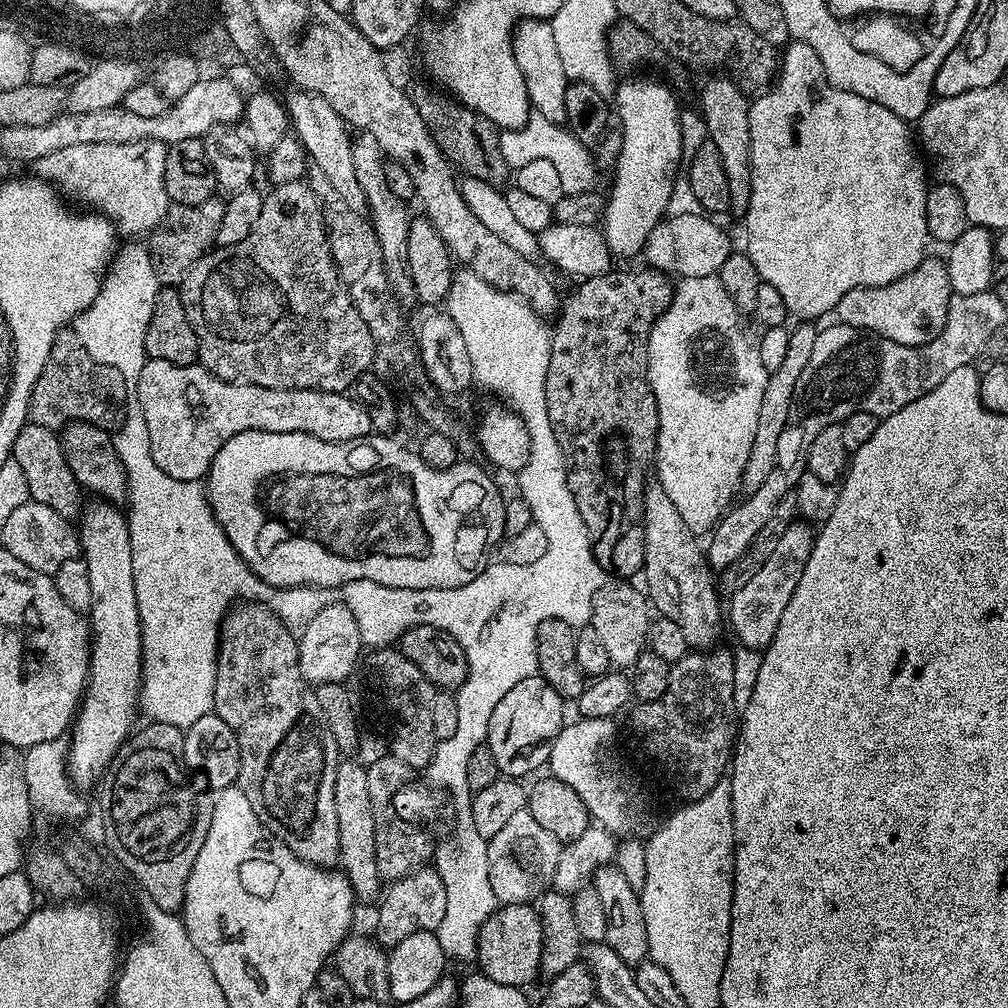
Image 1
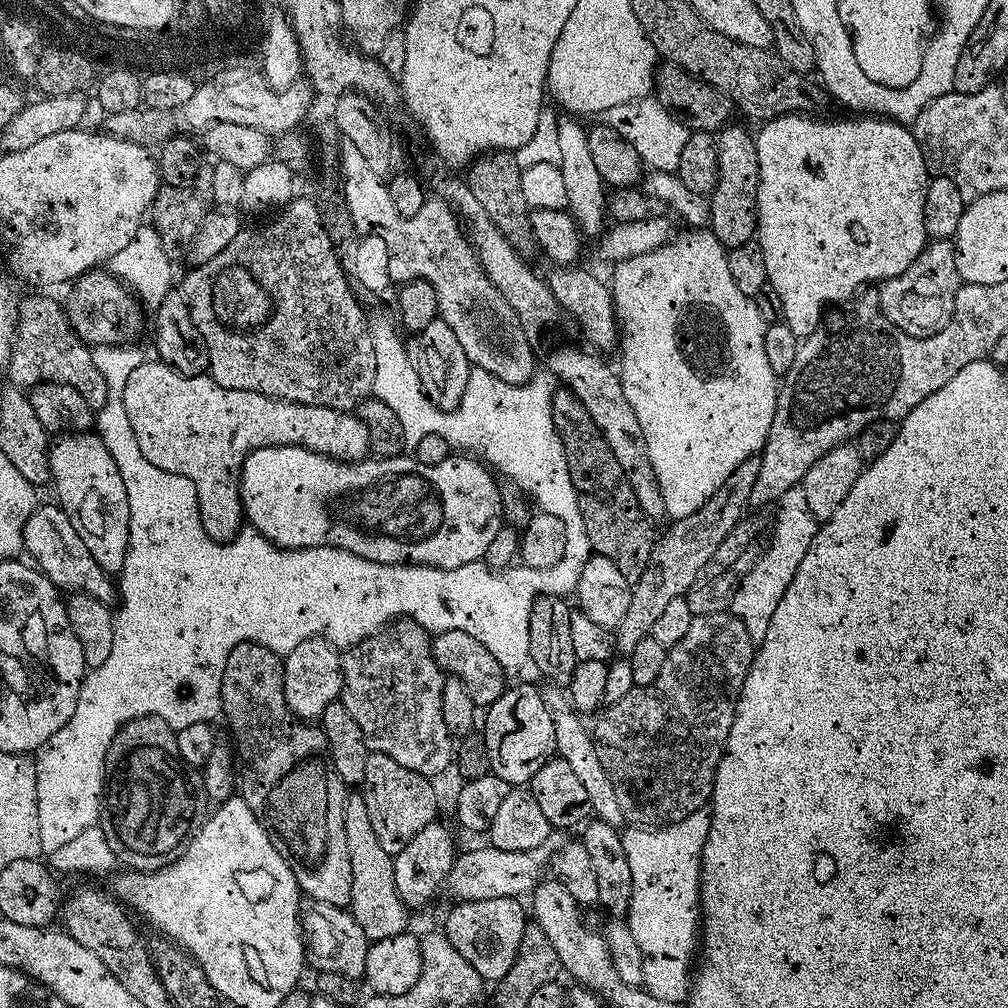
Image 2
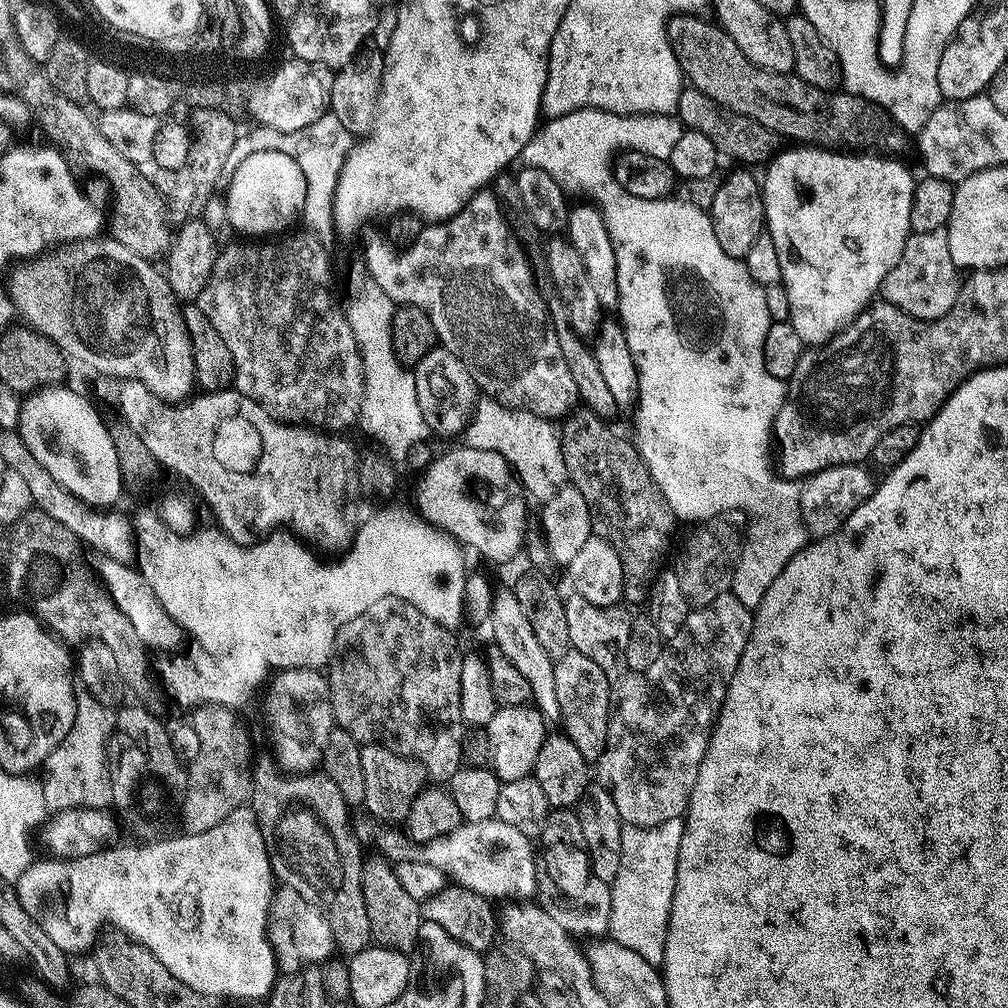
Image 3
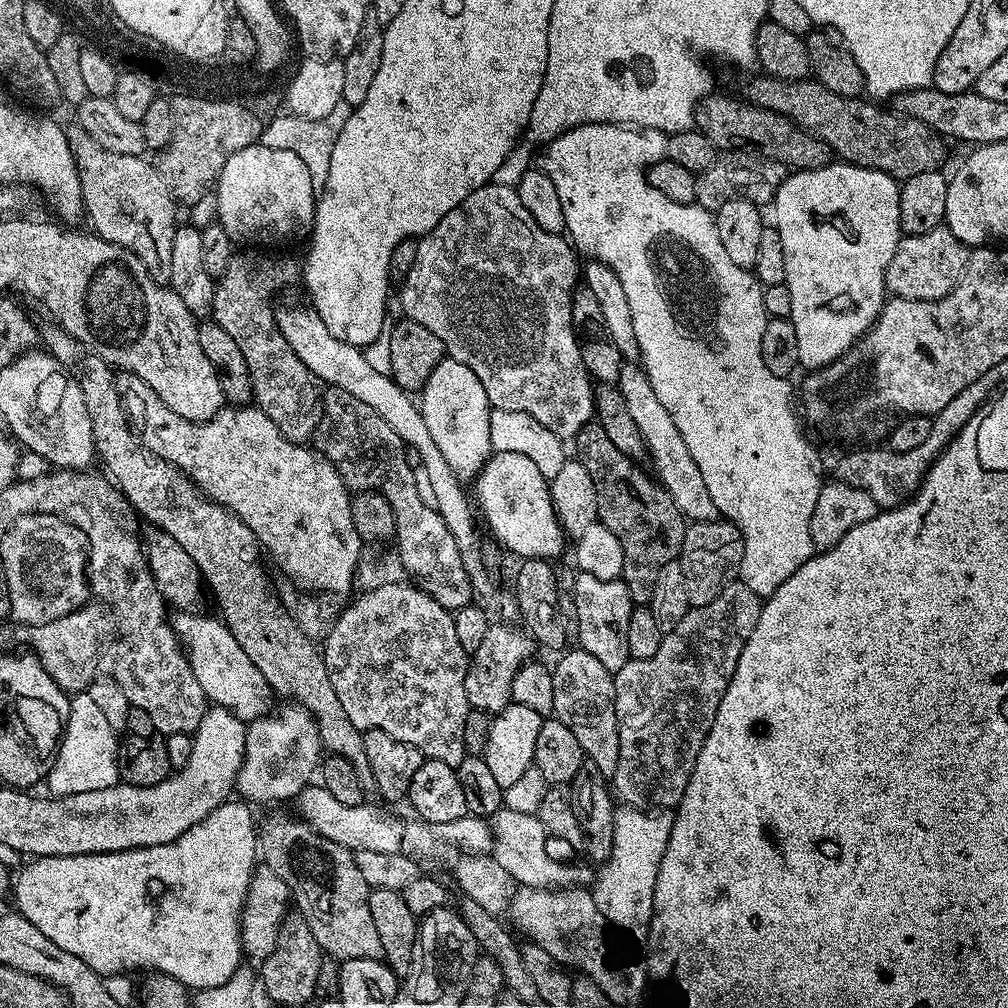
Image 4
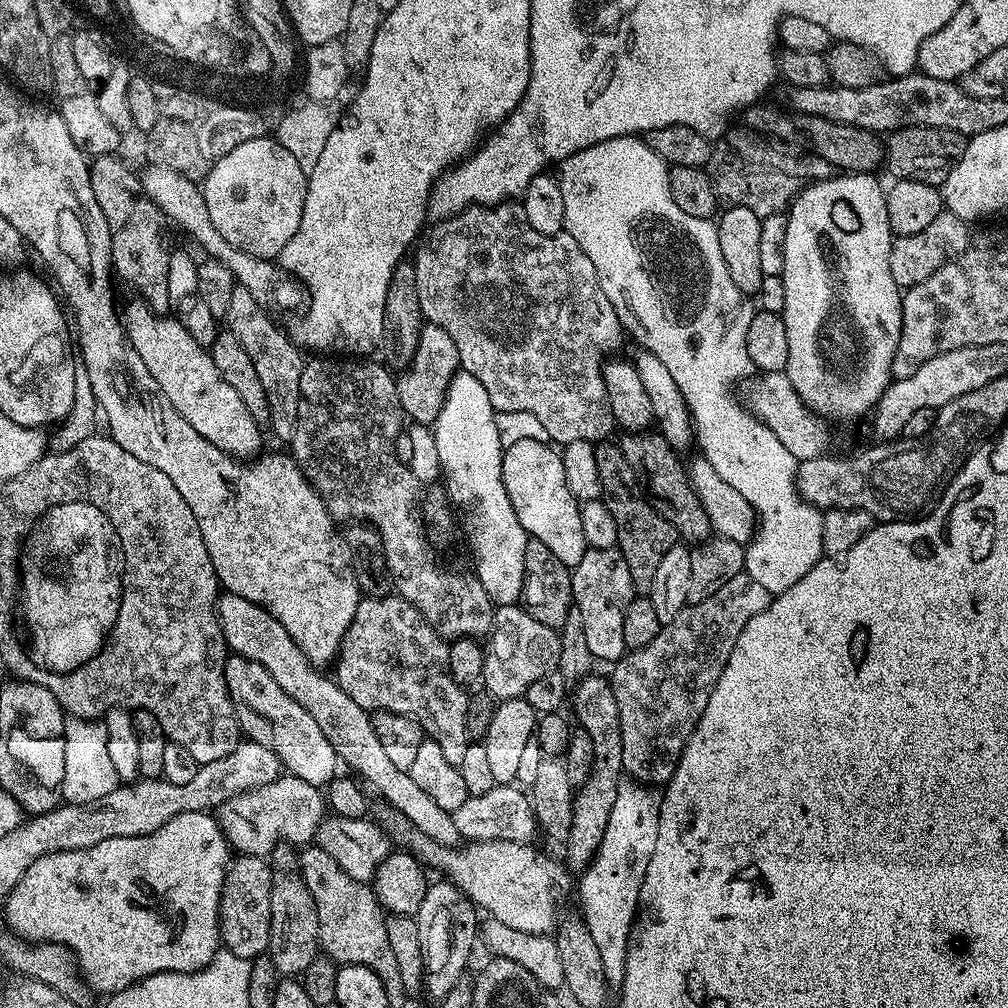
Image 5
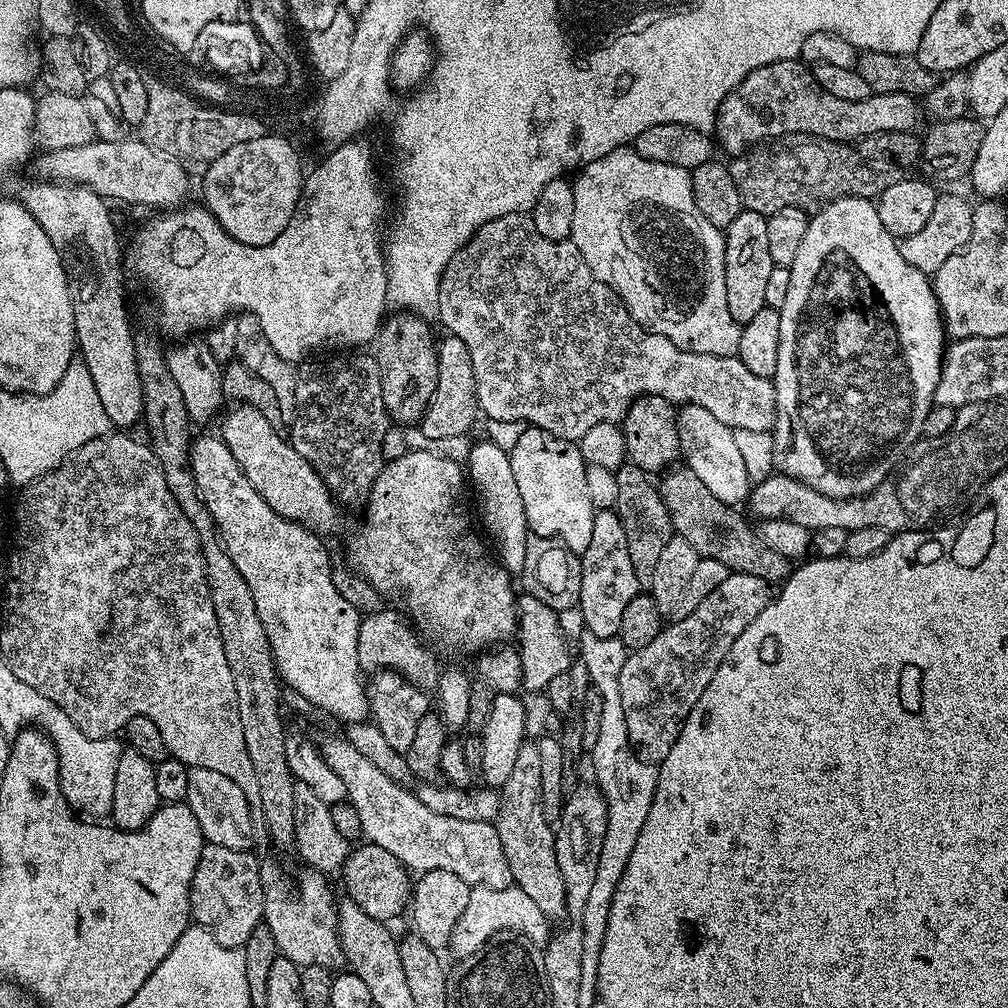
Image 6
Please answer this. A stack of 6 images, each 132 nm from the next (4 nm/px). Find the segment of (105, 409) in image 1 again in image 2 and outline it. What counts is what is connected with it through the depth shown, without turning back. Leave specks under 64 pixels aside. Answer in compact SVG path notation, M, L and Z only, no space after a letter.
M28 296L18 308L18 327L12 349L10 377L17 389L31 390L41 382L74 386L88 405L97 410L107 400L106 378L94 366L93 349L72 328L63 303L48 296Z

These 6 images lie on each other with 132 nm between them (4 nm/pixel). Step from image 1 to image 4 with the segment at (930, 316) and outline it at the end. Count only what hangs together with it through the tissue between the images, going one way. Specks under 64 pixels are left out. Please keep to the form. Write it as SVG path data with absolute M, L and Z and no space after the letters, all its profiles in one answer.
M947 226L926 230L926 234L901 235L894 258L890 258L890 266L886 266L885 289L892 296L907 300L941 300L962 278L969 255L969 245L954 238Z

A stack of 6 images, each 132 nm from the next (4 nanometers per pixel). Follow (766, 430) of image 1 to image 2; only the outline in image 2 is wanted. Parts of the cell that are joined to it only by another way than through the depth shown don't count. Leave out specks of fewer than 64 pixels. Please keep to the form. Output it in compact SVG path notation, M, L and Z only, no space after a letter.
M759 455L744 460L736 467L734 474L730 474L730 478L726 478L726 482L722 482L722 486L718 486L718 490L714 490L714 494L710 494L710 498L702 502L698 510L694 510L694 514L686 514L686 518L681 520L673 519L664 537L651 545L646 570L642 570L638 582L631 585L630 608L614 629L616 648L621 654L632 652L634 646L642 642L642 638L651 636L654 621L661 616L664 607L673 598L686 596L698 572L710 561L736 524L745 518L750 508L750 490L754 490L754 482L758 478L759 465Z

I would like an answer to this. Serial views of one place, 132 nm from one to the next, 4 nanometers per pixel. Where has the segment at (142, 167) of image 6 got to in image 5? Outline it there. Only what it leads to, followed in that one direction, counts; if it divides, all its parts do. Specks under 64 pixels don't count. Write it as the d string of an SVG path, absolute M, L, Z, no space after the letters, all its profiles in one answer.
M149 165L148 170L141 173L142 188L144 193L163 212L166 218L173 224L182 226L183 230L205 250L204 254L209 258L222 263L226 269L230 270L235 276L239 287L242 287L256 295L260 292L260 282L258 278L264 274L264 259L256 259L253 255L246 254L245 251L238 250L236 247L226 242L217 229L214 228L214 222L210 219L210 214L206 208L203 189L195 182L184 175L170 170L166 167Z

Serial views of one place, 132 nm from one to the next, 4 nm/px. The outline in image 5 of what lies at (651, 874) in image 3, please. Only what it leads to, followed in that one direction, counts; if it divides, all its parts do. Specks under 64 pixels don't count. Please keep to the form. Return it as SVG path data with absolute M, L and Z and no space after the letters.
M631 778L621 779L620 784L616 787L618 798L614 798L614 810L610 810L610 822L604 831L604 837L600 843L591 864L584 869L580 880L580 912L586 930L590 930L590 938L594 938L594 943L598 949L599 956L602 957L602 970L606 974L609 985L619 986L624 980L624 970L626 968L626 954L628 953L628 936L632 933L632 925L636 919L636 913L640 906L640 891L642 890L642 878L646 878L646 866L650 866L650 854L654 854L654 842L658 842L658 814L660 813L660 796L657 795L649 785L640 783L639 780Z

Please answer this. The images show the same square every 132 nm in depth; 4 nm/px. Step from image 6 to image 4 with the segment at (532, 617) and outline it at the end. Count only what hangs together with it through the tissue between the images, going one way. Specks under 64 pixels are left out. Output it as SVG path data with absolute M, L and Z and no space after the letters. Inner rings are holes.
M508 622L489 623L486 638L478 645L478 650L470 653L466 674L466 698L469 709L495 714L502 711L511 701L514 674L524 664L533 659L534 641L527 631ZM520 631L520 632L519 632Z

